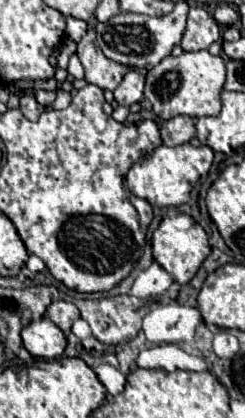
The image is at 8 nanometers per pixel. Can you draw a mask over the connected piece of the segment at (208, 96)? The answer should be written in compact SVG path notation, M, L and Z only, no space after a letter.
M208 50L184 52L180 56L166 56L160 64L152 66L146 74L144 98L152 104L152 110L162 120L170 120L178 114L200 118L216 116L220 112L220 92L226 80L226 66L220 56L212 56Z

